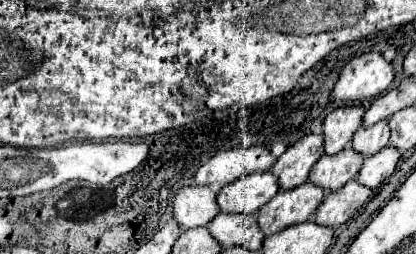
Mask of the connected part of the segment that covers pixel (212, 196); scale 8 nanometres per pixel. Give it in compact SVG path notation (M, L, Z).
M182 187L178 201L174 201L174 221L178 221L182 231L206 225L218 211L216 193L210 187Z

